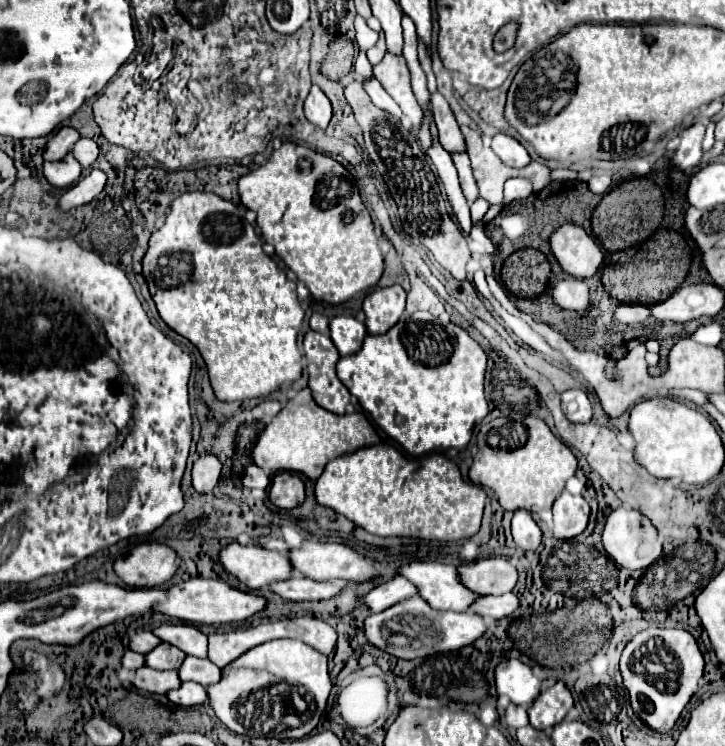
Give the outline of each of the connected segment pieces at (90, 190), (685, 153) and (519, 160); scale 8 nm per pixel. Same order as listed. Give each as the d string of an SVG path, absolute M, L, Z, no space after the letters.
M94 168L88 176L78 180L68 192L64 192L64 196L60 198L60 208L70 210L74 206L82 206L90 202L94 196L98 196L104 186L106 186L106 174Z
M696 122L692 124L690 128L686 128L680 136L680 146L672 158L672 166L686 172L690 170L692 166L698 164L698 160L702 158L702 138L704 138L704 132L706 132L706 126L702 122Z
M498 132L492 138L492 150L498 154L498 158L506 166L512 166L512 168L522 168L522 166L530 164L530 160L532 160L528 150L516 138L502 134L502 132Z

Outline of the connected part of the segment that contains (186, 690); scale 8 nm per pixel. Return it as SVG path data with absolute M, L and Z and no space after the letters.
M182 682L180 688L170 690L170 692L166 694L166 698L168 698L172 704L176 704L176 706L186 706L186 708L190 708L190 706L200 706L200 704L204 704L204 702L208 700L206 688L200 686L200 684L196 684L196 682Z

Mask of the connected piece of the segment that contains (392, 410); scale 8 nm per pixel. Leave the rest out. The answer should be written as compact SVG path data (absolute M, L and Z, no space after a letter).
M402 316L386 334L368 334L362 350L342 356L336 364L340 382L358 398L372 420L412 458L446 452L448 448L464 450L474 426L488 414L488 402L484 398L486 354L480 344L460 326L452 330L452 324L448 338L430 338L430 324L424 324L424 320L416 324Z

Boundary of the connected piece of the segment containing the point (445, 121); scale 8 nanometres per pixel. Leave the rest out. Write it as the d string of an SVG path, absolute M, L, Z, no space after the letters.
M440 92L432 94L432 106L434 106L434 122L438 128L438 142L442 144L442 148L448 154L458 154L458 152L466 152L466 142L464 136L458 128L458 122L448 106L448 102L444 100L444 96Z

